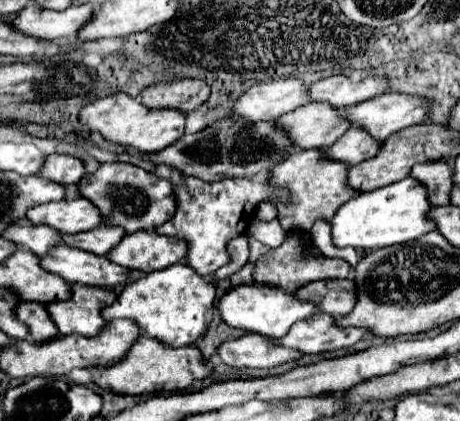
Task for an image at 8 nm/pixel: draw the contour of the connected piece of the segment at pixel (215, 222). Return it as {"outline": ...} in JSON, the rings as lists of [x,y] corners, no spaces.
{"outline":[[[262,171],[253,178],[226,178],[216,183],[206,183],[196,177],[182,175],[184,185],[174,187],[176,211],[160,227],[154,229],[158,235],[174,235],[188,245],[186,263],[202,277],[212,275],[216,269],[228,263],[226,243],[238,235],[244,235],[252,219],[252,211],[262,201],[284,201],[288,203],[288,193],[278,186],[267,183],[268,171]]]}

